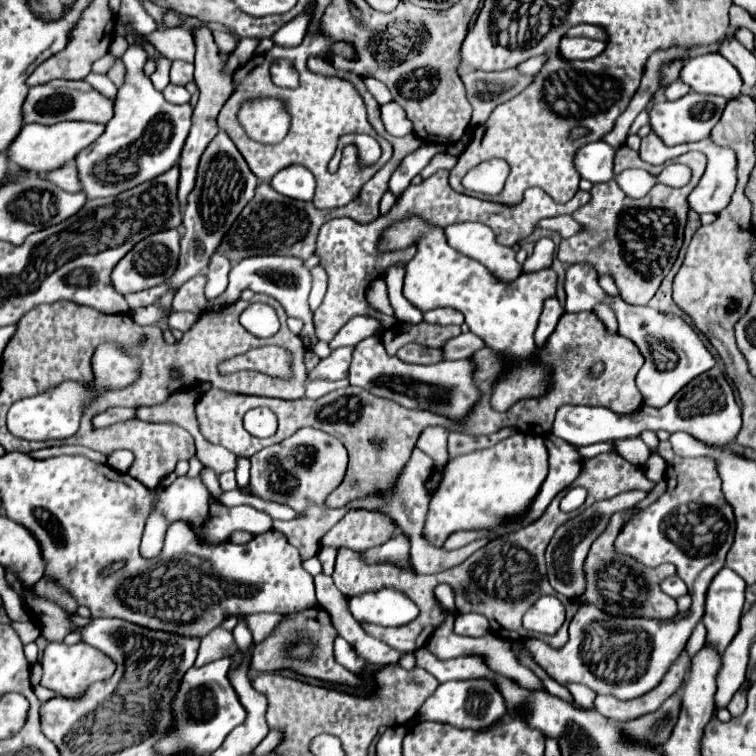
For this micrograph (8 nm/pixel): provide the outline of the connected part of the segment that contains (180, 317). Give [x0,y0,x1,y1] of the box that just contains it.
[167,312,199,332]

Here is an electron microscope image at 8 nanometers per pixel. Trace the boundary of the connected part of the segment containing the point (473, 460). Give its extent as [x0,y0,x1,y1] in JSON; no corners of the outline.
[425,432,549,546]

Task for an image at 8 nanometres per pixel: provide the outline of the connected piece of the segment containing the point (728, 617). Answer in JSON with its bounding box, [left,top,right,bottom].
[703,568,745,652]

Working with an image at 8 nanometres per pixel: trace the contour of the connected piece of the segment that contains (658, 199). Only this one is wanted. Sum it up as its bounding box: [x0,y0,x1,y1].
[559,152,705,306]

